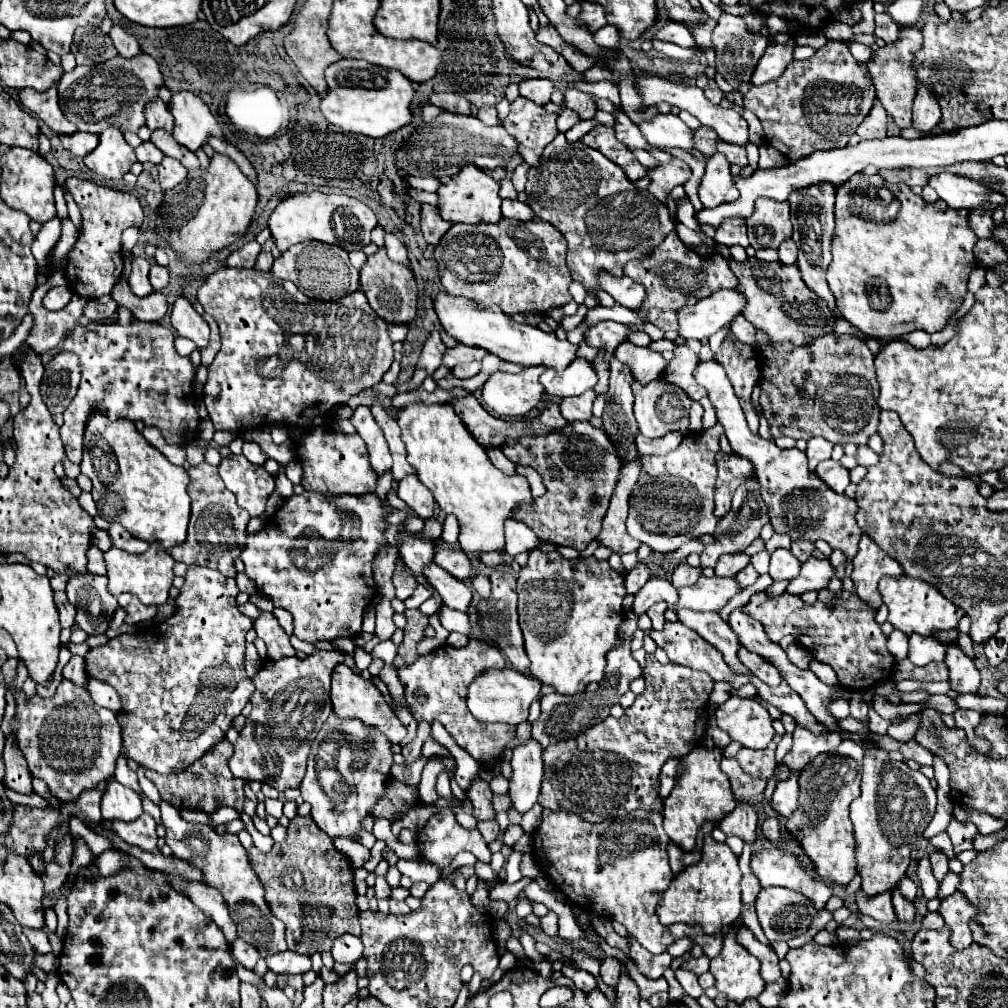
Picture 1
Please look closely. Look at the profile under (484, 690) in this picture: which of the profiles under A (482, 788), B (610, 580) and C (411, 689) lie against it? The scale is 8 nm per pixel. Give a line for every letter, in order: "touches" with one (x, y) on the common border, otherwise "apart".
A: apart
B: touches (536, 678)
C: touches (468, 706)

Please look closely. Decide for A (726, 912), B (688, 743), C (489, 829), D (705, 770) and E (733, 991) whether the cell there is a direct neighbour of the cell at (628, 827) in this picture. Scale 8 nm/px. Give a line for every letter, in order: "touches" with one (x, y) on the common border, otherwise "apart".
A: touches (679, 922)
B: touches (580, 815)
C: apart
D: touches (664, 828)
E: touches (720, 948)

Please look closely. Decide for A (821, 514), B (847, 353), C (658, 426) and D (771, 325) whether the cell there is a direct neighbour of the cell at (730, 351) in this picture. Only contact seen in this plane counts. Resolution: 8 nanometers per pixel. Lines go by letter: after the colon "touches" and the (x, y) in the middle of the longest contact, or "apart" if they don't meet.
A: touches (727, 376)
B: touches (757, 362)
C: apart
D: apart

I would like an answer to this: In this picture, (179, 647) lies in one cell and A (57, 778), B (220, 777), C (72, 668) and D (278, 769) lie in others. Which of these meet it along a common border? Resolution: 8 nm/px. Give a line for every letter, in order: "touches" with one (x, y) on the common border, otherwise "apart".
A: touches (121, 731)
B: touches (188, 766)
C: touches (85, 665)
D: touches (254, 689)

